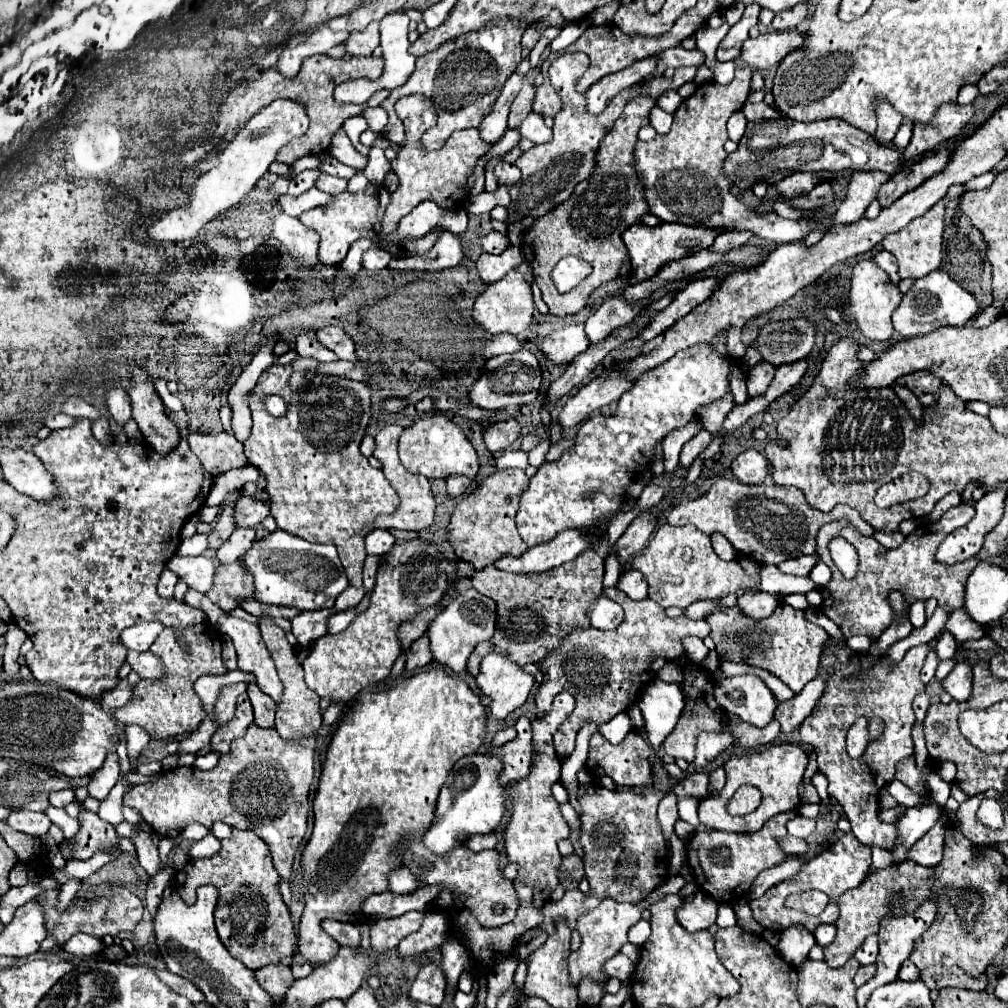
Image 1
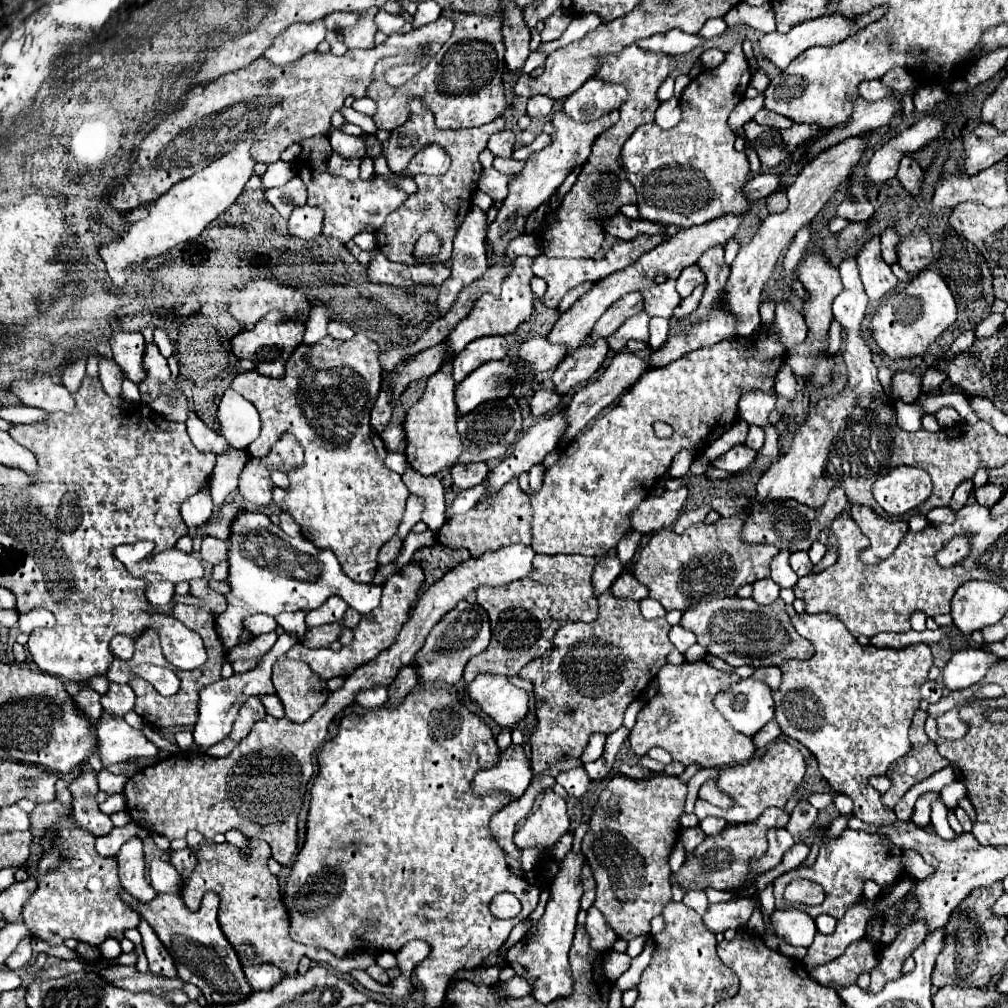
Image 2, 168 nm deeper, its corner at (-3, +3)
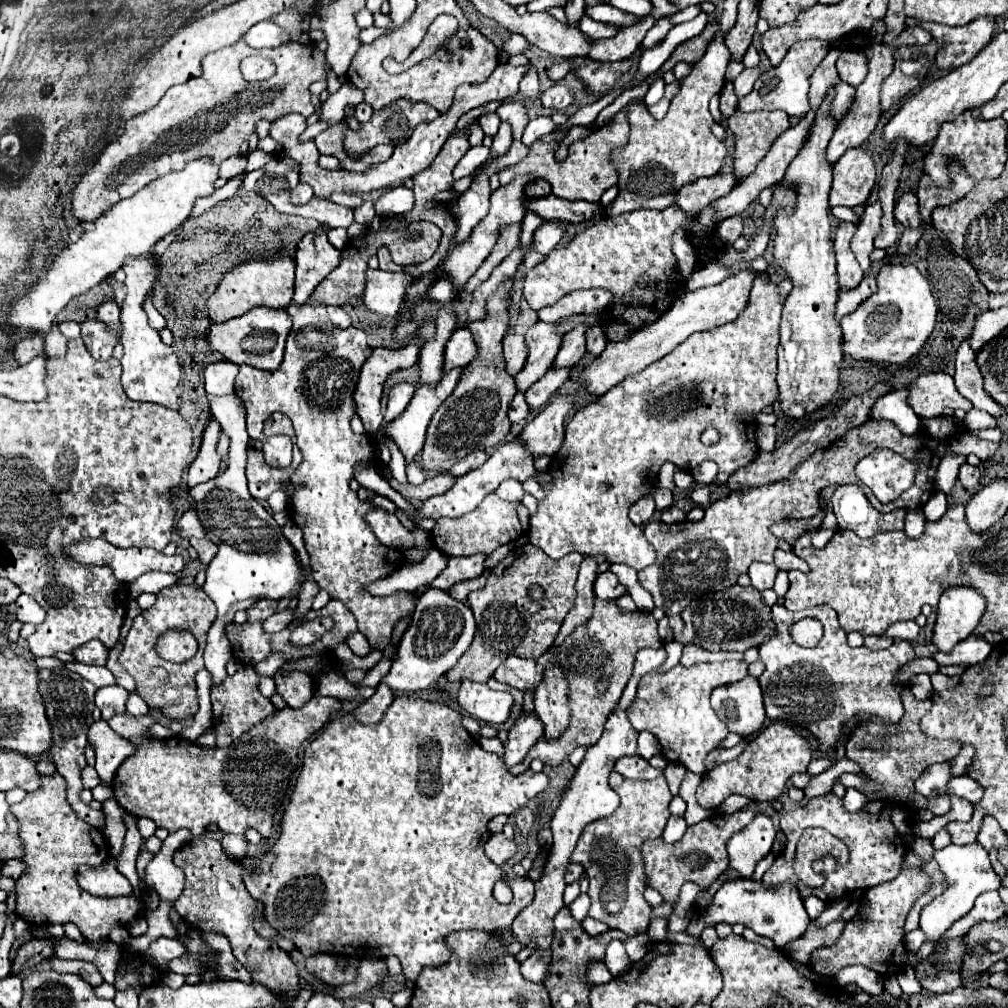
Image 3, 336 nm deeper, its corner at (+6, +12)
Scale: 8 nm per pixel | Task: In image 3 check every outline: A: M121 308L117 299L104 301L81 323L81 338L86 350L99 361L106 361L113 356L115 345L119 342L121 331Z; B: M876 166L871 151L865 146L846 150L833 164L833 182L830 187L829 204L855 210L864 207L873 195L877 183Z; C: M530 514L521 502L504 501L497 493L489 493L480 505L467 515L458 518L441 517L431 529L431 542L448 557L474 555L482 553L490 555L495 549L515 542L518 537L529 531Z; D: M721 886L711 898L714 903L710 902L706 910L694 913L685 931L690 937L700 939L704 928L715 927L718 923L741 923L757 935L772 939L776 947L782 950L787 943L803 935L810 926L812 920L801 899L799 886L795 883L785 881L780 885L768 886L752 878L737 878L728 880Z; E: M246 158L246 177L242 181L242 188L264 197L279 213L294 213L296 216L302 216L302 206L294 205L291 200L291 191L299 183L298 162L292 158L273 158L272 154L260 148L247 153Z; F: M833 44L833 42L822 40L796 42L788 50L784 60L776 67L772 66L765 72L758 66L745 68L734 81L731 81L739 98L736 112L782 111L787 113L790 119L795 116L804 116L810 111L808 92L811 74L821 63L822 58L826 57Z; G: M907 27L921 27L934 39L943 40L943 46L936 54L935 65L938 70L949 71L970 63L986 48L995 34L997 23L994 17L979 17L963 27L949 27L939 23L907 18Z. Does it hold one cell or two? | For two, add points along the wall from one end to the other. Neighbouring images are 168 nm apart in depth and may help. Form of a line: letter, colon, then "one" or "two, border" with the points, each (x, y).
A: two, border (92, 316), (109, 325), (118, 334)
B: one
C: one
D: one
E: two, border (273, 158), (260, 168), (246, 173)
F: two, border (762, 71), (757, 76), (751, 90), (739, 98)
G: one

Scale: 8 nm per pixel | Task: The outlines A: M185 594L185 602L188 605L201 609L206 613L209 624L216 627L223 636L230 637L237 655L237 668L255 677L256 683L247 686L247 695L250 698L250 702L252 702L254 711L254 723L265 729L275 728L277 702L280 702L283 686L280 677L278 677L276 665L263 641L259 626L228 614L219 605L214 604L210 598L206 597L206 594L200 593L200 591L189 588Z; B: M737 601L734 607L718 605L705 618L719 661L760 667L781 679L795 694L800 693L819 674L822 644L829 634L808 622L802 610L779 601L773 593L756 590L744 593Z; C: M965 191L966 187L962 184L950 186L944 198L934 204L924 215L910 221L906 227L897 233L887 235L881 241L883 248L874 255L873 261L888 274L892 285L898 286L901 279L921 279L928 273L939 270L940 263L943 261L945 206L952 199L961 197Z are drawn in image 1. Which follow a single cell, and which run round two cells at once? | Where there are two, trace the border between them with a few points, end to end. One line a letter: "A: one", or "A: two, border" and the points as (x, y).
A: two, border (256, 682), (265, 692), (276, 702)
B: two, border (780, 601), (773, 612), (763, 619), (753, 619), (747, 616), (737, 604)
C: two, border (882, 248), (893, 254), (897, 264), (897, 274), (901, 278)

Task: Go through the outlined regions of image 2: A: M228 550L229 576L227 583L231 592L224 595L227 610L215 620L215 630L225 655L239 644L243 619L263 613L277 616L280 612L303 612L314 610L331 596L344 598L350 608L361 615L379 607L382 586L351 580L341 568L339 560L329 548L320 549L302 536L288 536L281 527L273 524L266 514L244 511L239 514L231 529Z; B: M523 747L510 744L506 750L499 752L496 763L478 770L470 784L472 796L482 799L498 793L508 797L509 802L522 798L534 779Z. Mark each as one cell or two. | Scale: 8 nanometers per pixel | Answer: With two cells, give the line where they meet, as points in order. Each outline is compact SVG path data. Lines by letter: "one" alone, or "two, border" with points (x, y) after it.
A: one
B: one

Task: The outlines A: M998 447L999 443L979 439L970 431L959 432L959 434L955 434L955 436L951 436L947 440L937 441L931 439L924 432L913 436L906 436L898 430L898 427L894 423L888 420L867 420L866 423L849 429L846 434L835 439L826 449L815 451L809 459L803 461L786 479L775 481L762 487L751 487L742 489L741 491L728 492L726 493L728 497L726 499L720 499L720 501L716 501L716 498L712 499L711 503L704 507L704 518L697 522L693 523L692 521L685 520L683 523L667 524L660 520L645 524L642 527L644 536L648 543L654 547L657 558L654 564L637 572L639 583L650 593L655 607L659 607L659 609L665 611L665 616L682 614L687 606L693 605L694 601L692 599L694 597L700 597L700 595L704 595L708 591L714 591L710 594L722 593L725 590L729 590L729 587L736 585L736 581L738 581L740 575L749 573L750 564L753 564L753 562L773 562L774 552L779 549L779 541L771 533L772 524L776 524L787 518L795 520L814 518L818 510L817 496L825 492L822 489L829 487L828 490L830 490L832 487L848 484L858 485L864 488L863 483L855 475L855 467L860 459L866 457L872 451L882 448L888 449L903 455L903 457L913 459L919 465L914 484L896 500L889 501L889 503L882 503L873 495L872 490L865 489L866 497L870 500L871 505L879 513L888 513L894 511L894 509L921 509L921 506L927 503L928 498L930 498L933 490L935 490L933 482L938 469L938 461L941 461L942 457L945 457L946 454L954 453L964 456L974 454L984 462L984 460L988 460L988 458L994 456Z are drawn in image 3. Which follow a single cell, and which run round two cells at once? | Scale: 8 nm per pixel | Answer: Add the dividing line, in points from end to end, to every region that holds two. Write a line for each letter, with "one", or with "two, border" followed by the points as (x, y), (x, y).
A: one

